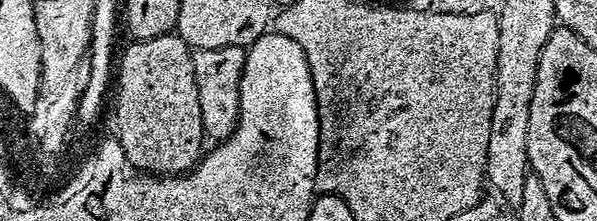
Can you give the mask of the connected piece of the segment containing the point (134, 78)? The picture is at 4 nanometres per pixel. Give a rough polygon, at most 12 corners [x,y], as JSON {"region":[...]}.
{"region":[[133,40],[116,139],[138,172],[187,173],[207,144],[190,46]]}

